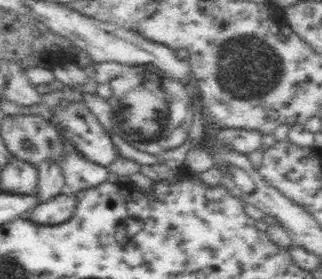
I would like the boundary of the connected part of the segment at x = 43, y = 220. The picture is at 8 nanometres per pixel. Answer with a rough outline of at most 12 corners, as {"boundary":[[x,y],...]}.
{"boundary":[[62,193],[40,203],[26,219],[58,225],[74,215],[76,198]]}

